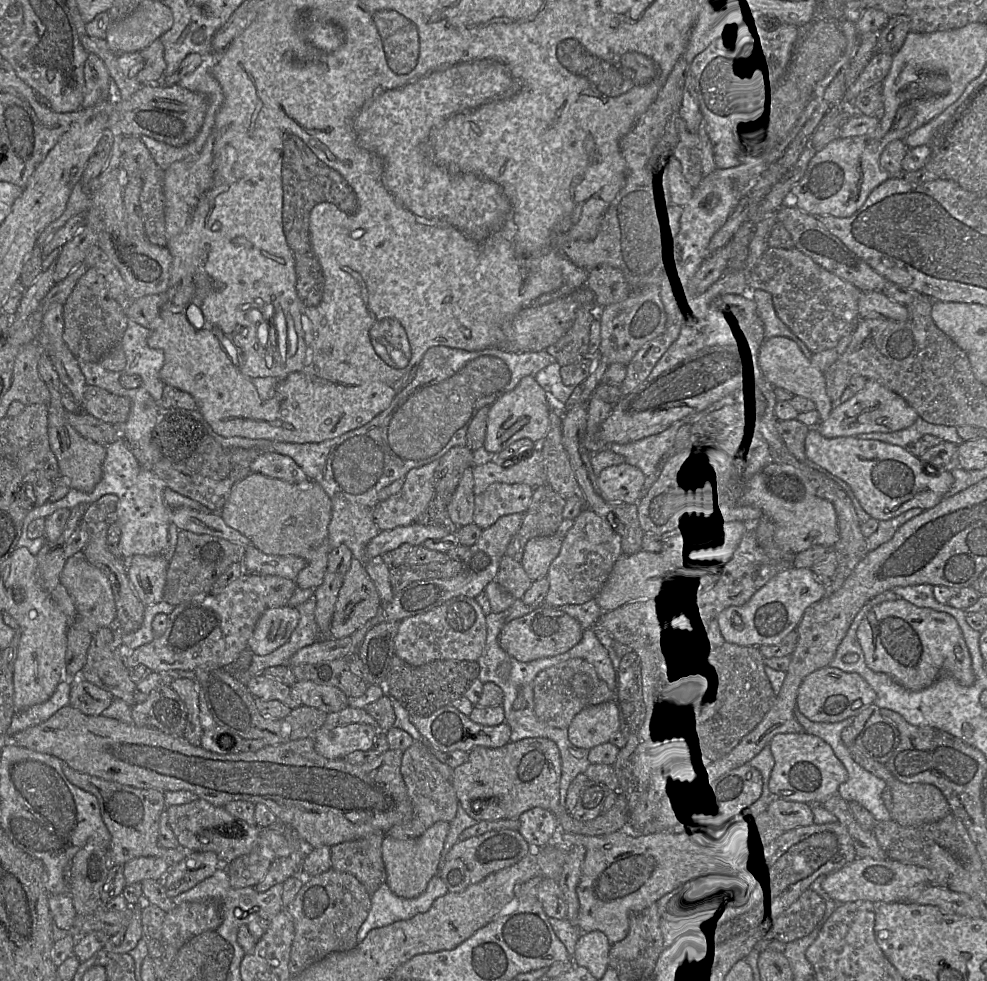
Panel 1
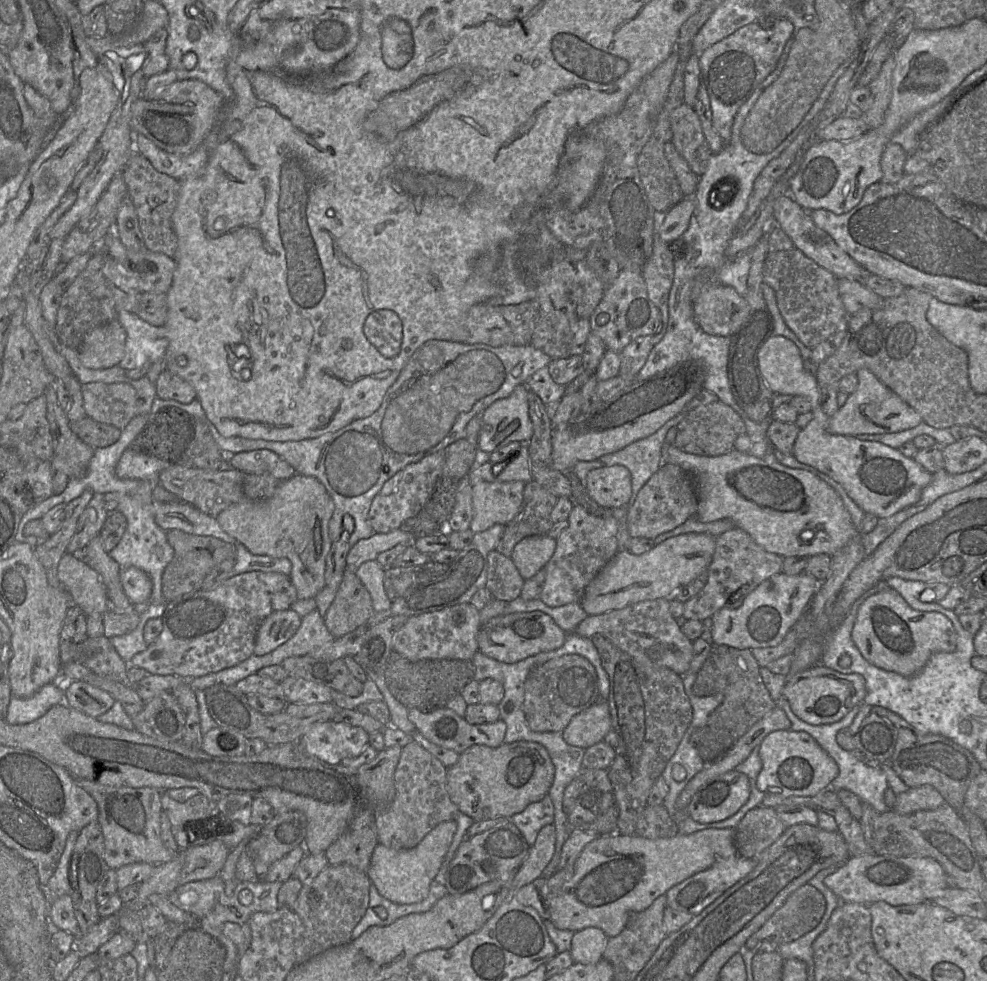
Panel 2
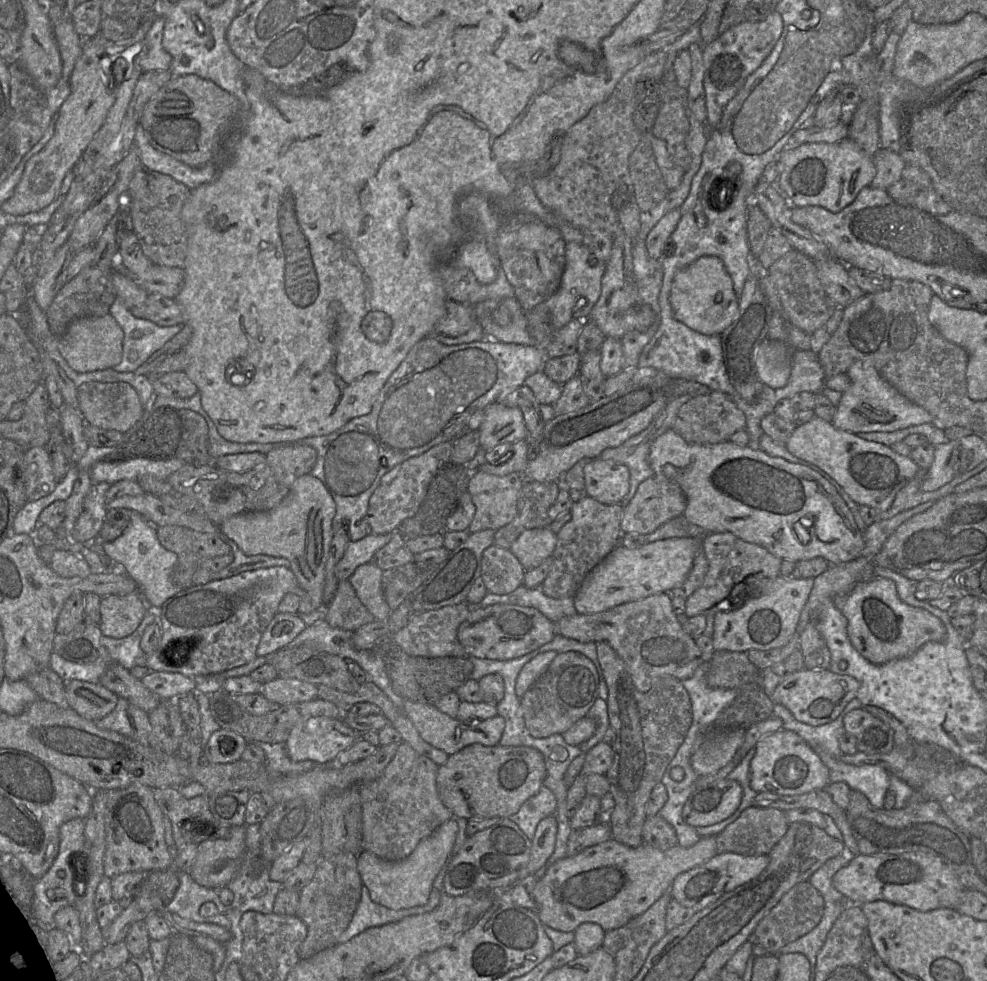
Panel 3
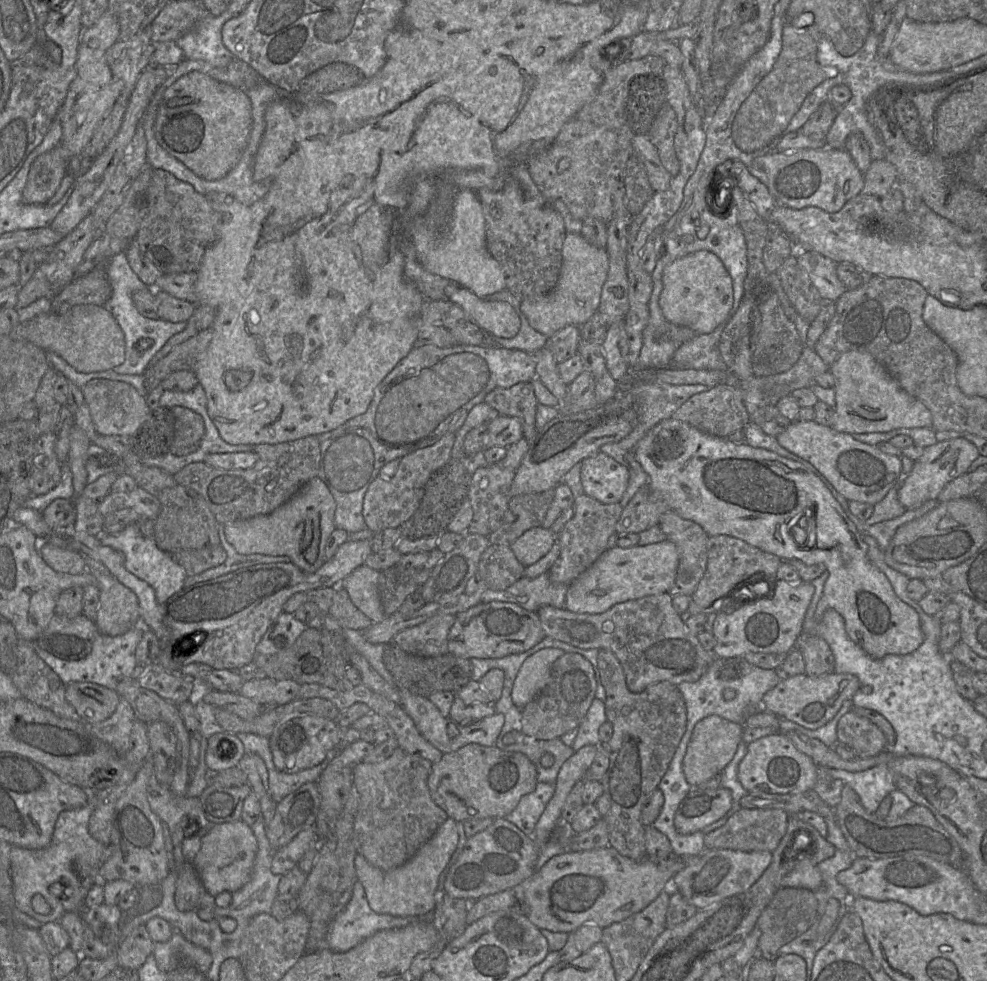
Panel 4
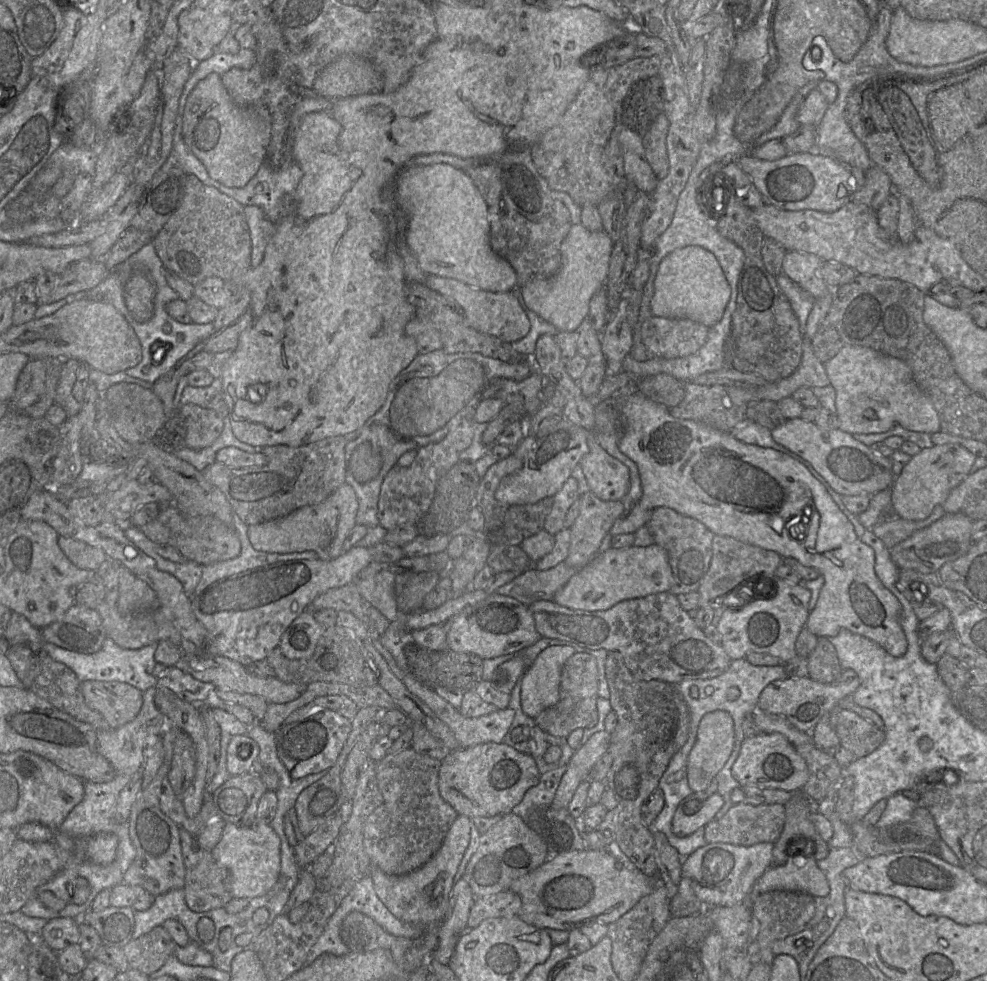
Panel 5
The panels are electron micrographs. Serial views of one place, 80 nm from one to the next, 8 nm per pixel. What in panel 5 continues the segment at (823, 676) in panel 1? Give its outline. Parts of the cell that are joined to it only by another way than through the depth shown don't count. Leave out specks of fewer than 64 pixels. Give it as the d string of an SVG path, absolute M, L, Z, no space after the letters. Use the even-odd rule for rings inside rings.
M843 670L841 676L832 683L821 683L810 677L786 677L769 683L761 692L758 706L766 712L786 718L791 724L804 732L811 732L819 720L838 707L838 702L853 695L860 685L858 674Z

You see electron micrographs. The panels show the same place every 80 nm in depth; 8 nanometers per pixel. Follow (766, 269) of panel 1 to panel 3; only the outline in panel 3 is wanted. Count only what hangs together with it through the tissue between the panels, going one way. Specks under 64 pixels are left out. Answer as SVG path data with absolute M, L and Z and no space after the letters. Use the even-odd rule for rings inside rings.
M796 249L790 250L767 271L771 277L788 321L808 334L826 324L834 311L839 308L824 290L814 260Z

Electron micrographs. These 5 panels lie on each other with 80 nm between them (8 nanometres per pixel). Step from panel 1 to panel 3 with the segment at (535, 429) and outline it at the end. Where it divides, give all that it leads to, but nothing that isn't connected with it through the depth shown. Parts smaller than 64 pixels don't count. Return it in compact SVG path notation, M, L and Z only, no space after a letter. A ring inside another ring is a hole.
M494 402L484 411L484 419L477 429L482 450L489 451L497 445L525 439L524 418L519 408Z

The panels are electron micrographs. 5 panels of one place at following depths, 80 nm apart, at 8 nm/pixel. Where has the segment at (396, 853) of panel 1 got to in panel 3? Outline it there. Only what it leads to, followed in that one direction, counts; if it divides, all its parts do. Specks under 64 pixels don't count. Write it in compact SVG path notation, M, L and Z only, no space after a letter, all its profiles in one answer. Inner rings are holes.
M453 817L424 838L413 852L400 861L387 861L369 851L357 855L357 870L371 900L392 910L423 906L428 902L433 882L450 855L458 833Z

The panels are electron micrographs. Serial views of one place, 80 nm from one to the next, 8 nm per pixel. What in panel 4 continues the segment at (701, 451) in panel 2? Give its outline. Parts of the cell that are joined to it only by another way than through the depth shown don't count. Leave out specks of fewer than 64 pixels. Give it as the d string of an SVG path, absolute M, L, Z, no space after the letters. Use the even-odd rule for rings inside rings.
M718 384L705 392L693 395L672 414L671 419L688 423L706 434L719 438L727 438L750 423L743 389L727 384Z

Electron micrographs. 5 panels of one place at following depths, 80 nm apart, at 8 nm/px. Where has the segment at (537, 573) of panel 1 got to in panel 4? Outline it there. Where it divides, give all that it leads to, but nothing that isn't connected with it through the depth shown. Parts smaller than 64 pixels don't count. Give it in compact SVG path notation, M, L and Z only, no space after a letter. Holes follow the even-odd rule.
M534 527L524 532L509 548L524 566L530 566L544 557L552 548L557 535L547 528Z

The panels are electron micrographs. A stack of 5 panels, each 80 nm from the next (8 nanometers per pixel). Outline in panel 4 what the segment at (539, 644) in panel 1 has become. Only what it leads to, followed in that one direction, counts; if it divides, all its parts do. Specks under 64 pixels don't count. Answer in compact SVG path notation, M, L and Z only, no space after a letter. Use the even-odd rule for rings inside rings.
M480 602L456 615L448 635L448 654L466 659L502 658L525 652L545 637L536 612L513 603Z

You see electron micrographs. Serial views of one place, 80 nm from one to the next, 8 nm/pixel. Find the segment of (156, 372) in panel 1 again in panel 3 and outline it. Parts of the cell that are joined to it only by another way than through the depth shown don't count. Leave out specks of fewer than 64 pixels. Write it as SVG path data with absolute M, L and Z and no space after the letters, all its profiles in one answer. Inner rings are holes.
M119 298L111 305L109 313L124 332L123 359L113 367L120 372L136 371L183 328L183 324L159 326L148 319L136 317Z

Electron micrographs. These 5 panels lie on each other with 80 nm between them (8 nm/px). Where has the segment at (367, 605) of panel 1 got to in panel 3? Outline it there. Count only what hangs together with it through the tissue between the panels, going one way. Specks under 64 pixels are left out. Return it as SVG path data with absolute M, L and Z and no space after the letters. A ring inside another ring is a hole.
M349 580L339 582L332 601L325 607L325 621L333 627L355 631L374 621Z

